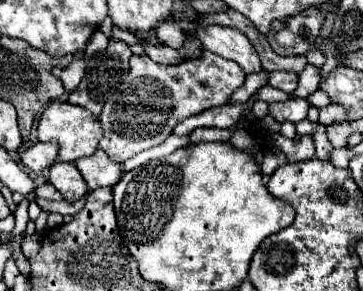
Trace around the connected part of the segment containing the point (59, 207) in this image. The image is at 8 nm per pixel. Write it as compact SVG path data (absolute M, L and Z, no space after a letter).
M88 193L85 194L80 200L70 203L66 202L66 200L60 201L48 201L46 199L37 198L36 202L41 207L41 209L48 214L51 213L59 213L62 216L65 215L75 215L78 213L85 204L86 198L88 197Z

